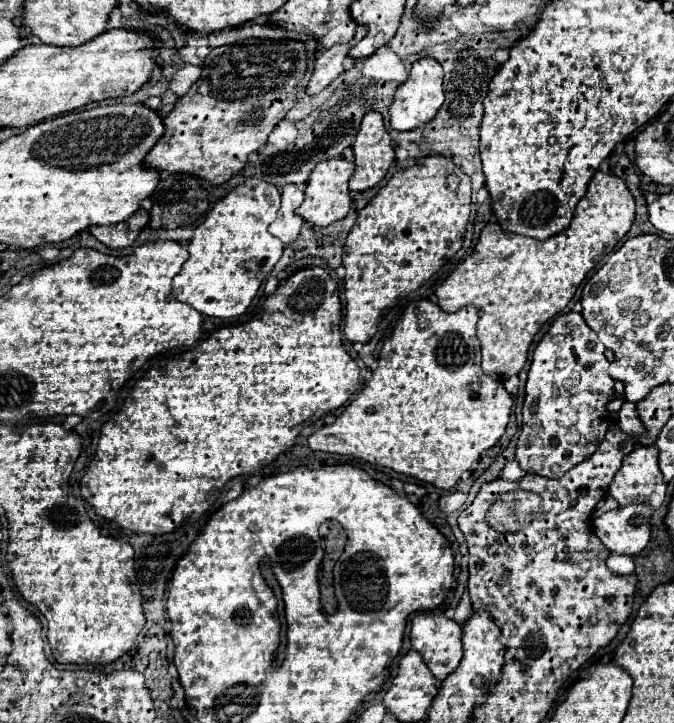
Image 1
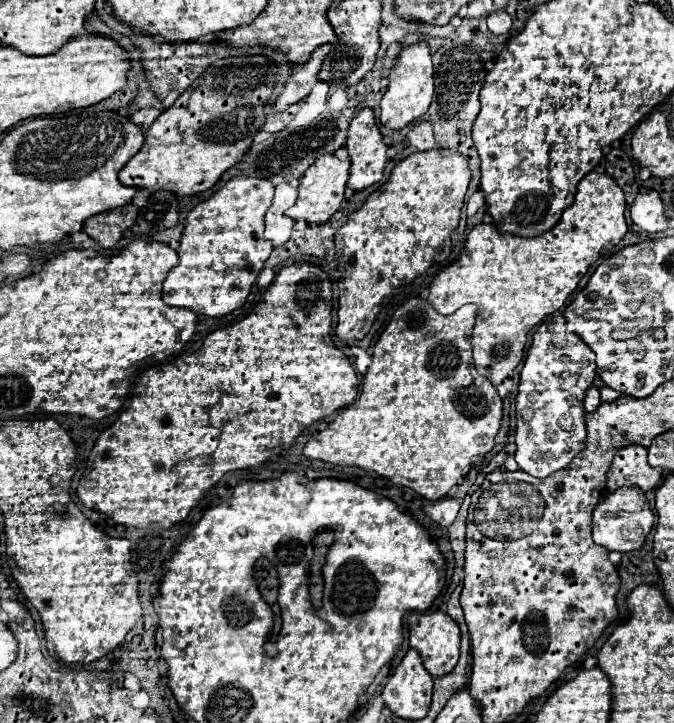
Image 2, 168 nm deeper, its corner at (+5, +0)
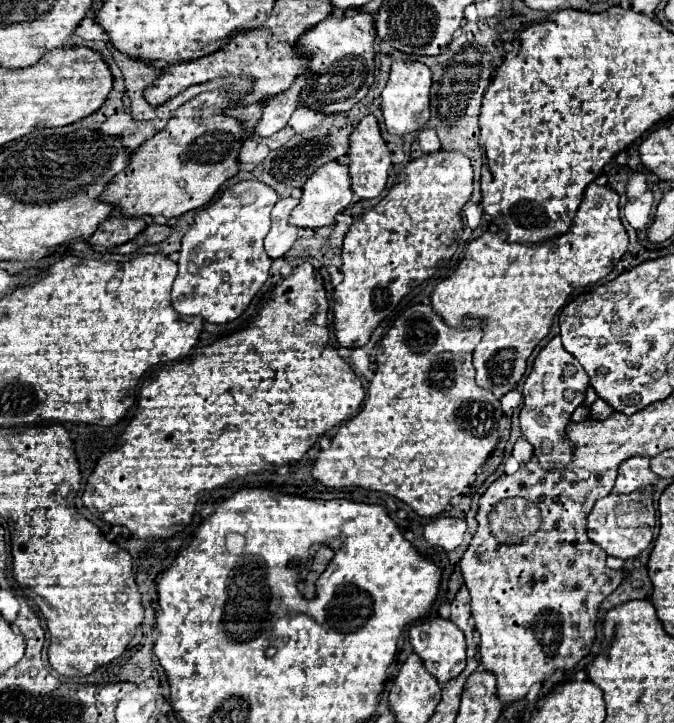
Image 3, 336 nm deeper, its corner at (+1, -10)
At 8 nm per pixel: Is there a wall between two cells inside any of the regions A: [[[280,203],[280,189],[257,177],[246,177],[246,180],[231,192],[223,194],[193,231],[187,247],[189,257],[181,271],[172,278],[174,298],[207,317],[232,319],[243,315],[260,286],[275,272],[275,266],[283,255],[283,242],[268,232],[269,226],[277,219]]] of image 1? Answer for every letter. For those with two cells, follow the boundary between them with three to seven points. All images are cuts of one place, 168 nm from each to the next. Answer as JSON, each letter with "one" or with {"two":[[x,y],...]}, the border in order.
{"A":"one"}

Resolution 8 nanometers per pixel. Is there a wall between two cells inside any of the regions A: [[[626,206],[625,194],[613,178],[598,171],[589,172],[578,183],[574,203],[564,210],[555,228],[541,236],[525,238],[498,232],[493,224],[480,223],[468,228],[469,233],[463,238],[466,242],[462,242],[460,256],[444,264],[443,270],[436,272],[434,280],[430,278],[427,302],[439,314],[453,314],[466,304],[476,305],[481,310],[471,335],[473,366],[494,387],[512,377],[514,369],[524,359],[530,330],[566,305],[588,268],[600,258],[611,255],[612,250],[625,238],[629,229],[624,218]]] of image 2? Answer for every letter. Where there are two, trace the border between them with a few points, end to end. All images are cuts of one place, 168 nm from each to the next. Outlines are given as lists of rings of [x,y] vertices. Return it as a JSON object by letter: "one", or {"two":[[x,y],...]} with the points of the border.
{"A":"one"}

